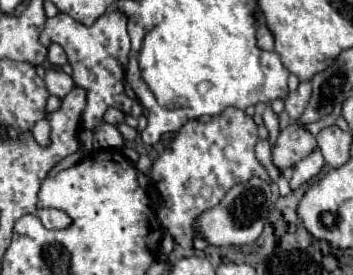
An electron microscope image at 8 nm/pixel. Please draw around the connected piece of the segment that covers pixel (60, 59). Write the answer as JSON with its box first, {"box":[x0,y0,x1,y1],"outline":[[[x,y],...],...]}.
{"box":[47,43,67,67],"outline":[[[53,43],[53,45],[49,45],[49,55],[47,55],[47,59],[49,59],[49,63],[51,65],[55,65],[55,67],[61,67],[61,65],[65,65],[67,63],[67,57],[65,57],[65,51],[63,51],[63,47],[61,45],[57,45],[57,43]]]}

